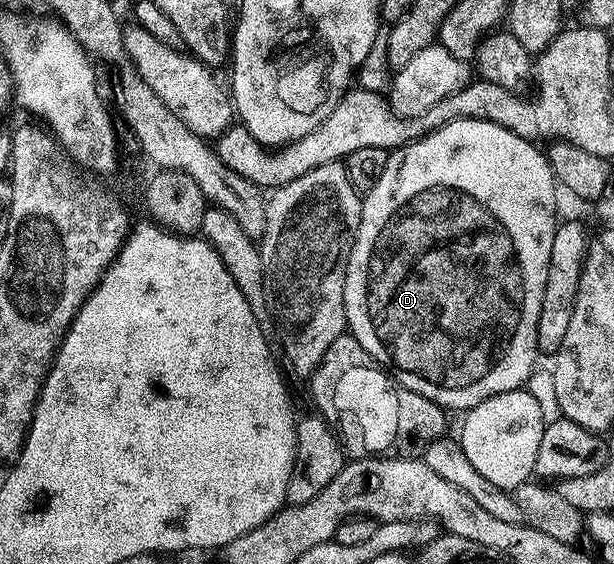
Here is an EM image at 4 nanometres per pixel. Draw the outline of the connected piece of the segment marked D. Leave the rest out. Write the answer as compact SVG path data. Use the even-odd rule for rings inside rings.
M484 120L449 122L435 132L430 132L428 136L422 136L419 140L412 140L410 144L394 149L390 153L387 165L377 178L376 184L368 189L362 197L361 222L351 247L351 253L347 259L347 273L345 274L345 314L347 315L347 326L350 335L354 336L362 348L375 359L380 368L386 370L395 379L400 388L413 390L417 394L429 398L444 410L452 410L451 408L468 410L478 406L481 402L485 402L490 396L501 394L503 391L522 389L532 372L536 371L535 356L537 357L539 352L537 322L541 318L541 294L545 294L545 278L549 278L549 254L553 250L553 234L557 227L557 219L555 220L555 188L557 189L557 181L555 175L551 173L551 163L547 161L546 155L542 151L538 152L535 148L538 147L532 141L521 138L517 134L505 130L505 126L497 126L493 122L485 122Z

